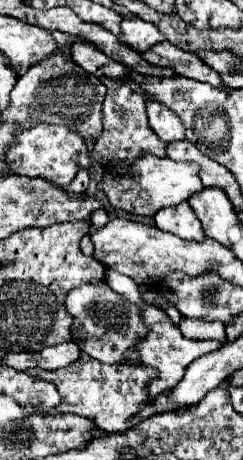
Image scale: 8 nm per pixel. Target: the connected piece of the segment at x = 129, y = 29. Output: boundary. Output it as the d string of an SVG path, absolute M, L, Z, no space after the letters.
M133 16L133 18L127 18L127 20L121 22L121 36L119 36L119 40L123 40L123 44L143 52L143 50L151 48L153 44L163 42L165 36L155 28L155 24Z

